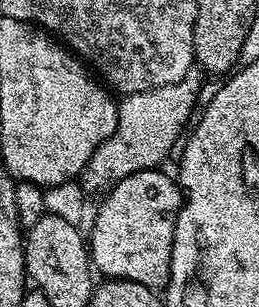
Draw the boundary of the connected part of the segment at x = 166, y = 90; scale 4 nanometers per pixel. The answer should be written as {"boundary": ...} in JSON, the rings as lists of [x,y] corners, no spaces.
{"boundary":[[[193,66],[188,69],[188,73],[184,73],[184,77],[180,77],[180,81],[172,85],[125,96],[118,103],[118,120],[112,137],[104,140],[96,149],[96,153],[92,153],[92,157],[86,162],[86,168],[80,176],[82,190],[86,193],[102,193],[132,173],[153,171],[162,165],[166,154],[174,146],[179,146],[191,122],[190,114],[193,113],[194,106],[198,103],[198,94],[202,91],[202,78],[203,72],[197,66]]]}

